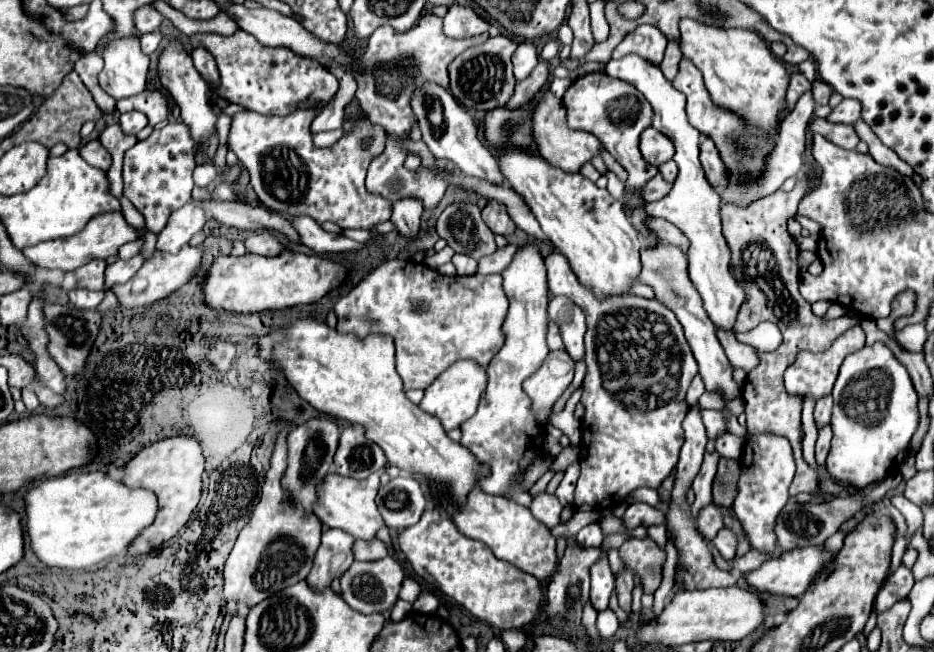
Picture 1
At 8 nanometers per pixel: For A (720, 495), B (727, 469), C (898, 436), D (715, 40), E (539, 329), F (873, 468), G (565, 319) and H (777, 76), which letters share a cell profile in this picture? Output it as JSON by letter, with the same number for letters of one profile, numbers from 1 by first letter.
{"A":1,"B":1,"C":2,"D":3,"E":4,"F":2,"G":5,"H":3}

